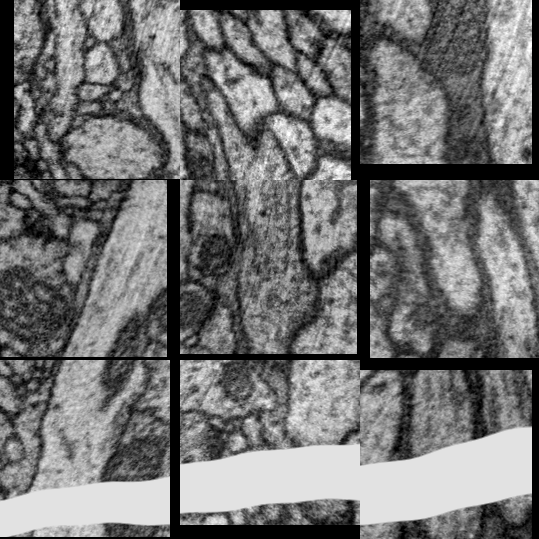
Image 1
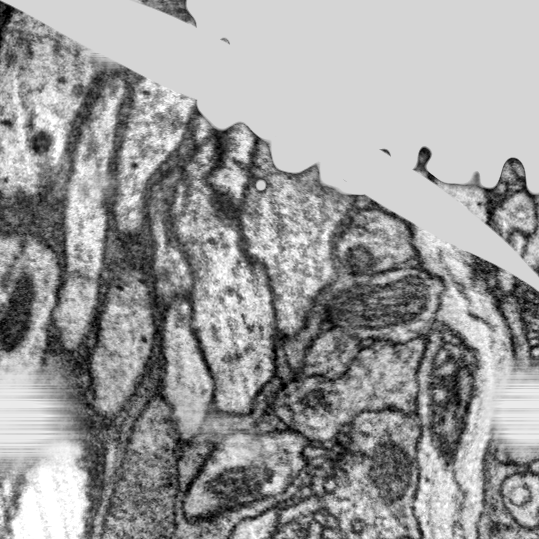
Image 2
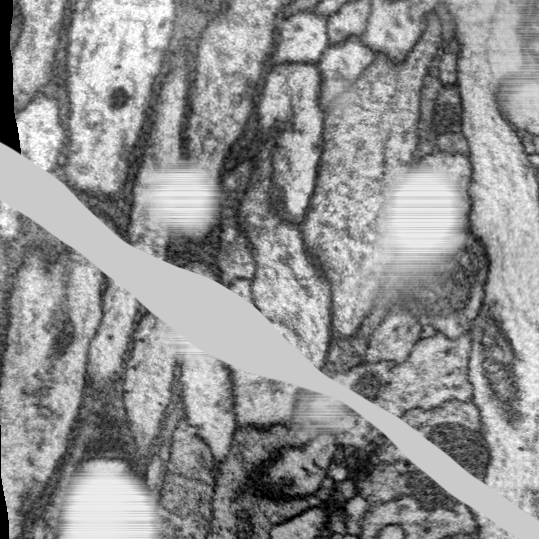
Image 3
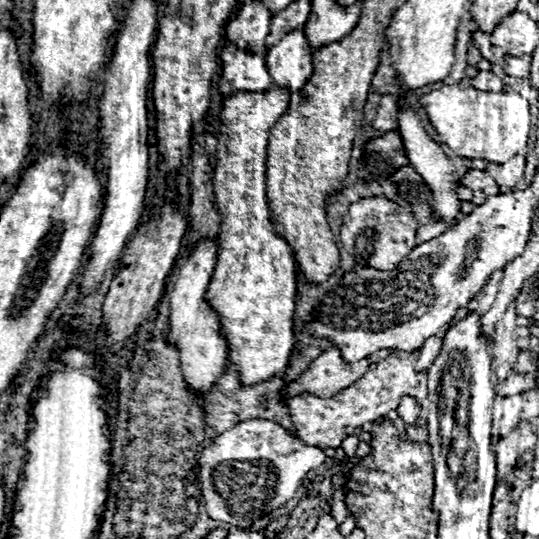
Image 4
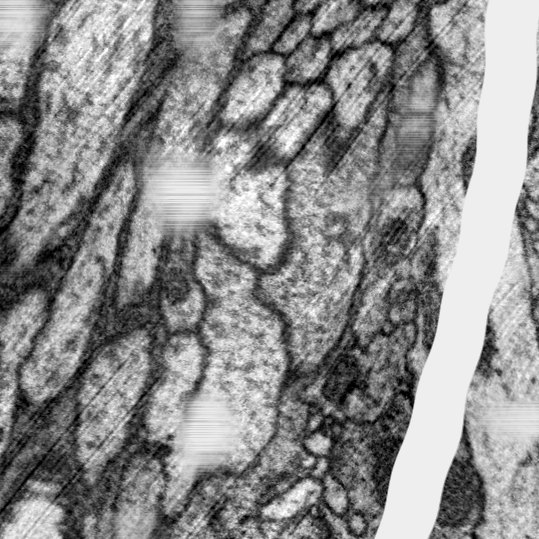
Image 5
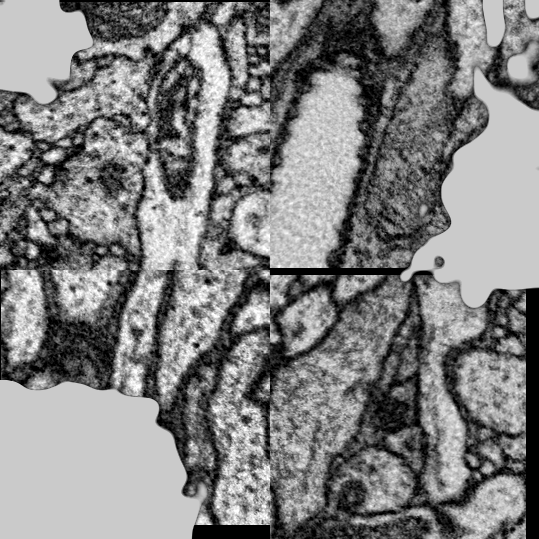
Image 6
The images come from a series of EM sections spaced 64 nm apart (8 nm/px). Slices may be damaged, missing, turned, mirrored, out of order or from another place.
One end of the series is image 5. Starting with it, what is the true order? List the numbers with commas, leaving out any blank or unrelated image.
5, 1, 3, 2, 6, 4

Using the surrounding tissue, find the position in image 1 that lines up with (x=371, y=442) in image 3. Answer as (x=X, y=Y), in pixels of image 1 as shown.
(x=212, y=419)

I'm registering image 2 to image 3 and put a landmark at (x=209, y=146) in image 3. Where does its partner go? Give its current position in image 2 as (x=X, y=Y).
(x=136, y=171)

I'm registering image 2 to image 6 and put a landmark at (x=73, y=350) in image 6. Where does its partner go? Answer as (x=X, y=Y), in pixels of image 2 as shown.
(x=20, y=195)

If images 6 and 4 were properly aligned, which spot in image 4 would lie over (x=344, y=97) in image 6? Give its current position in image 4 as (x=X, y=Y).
(x=79, y=427)

